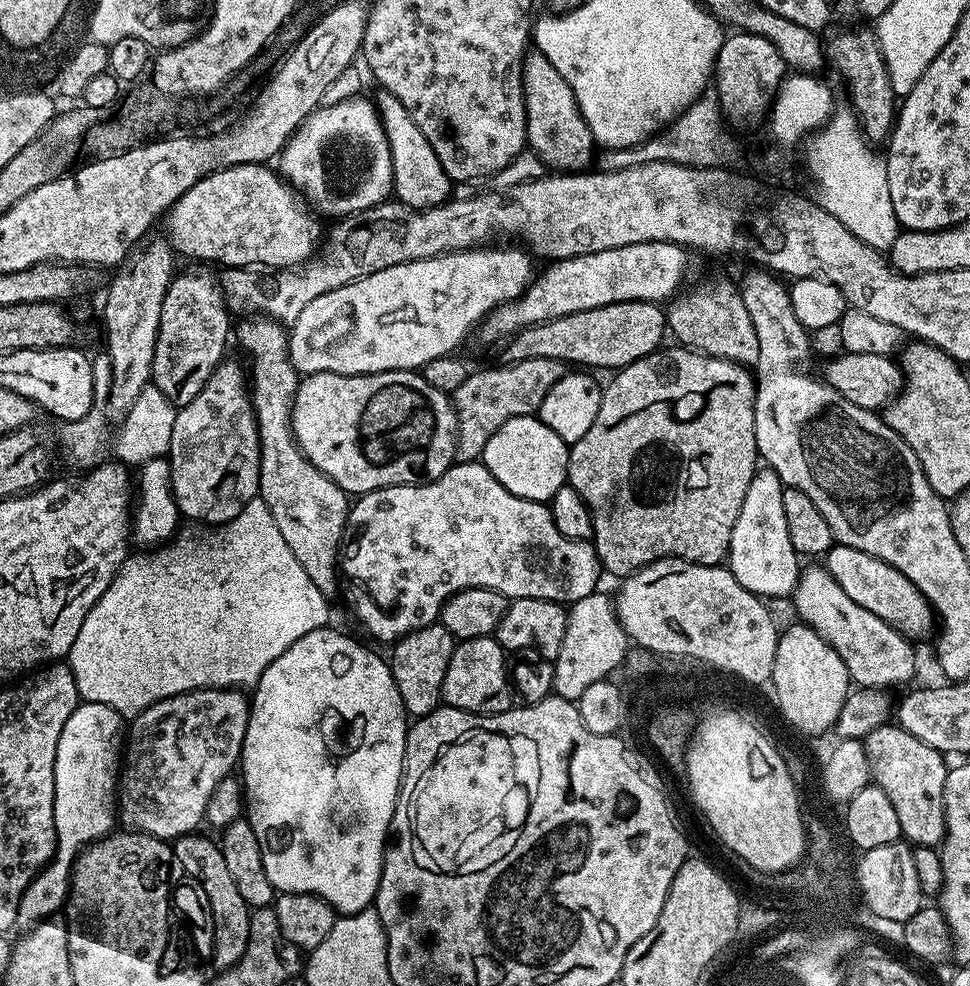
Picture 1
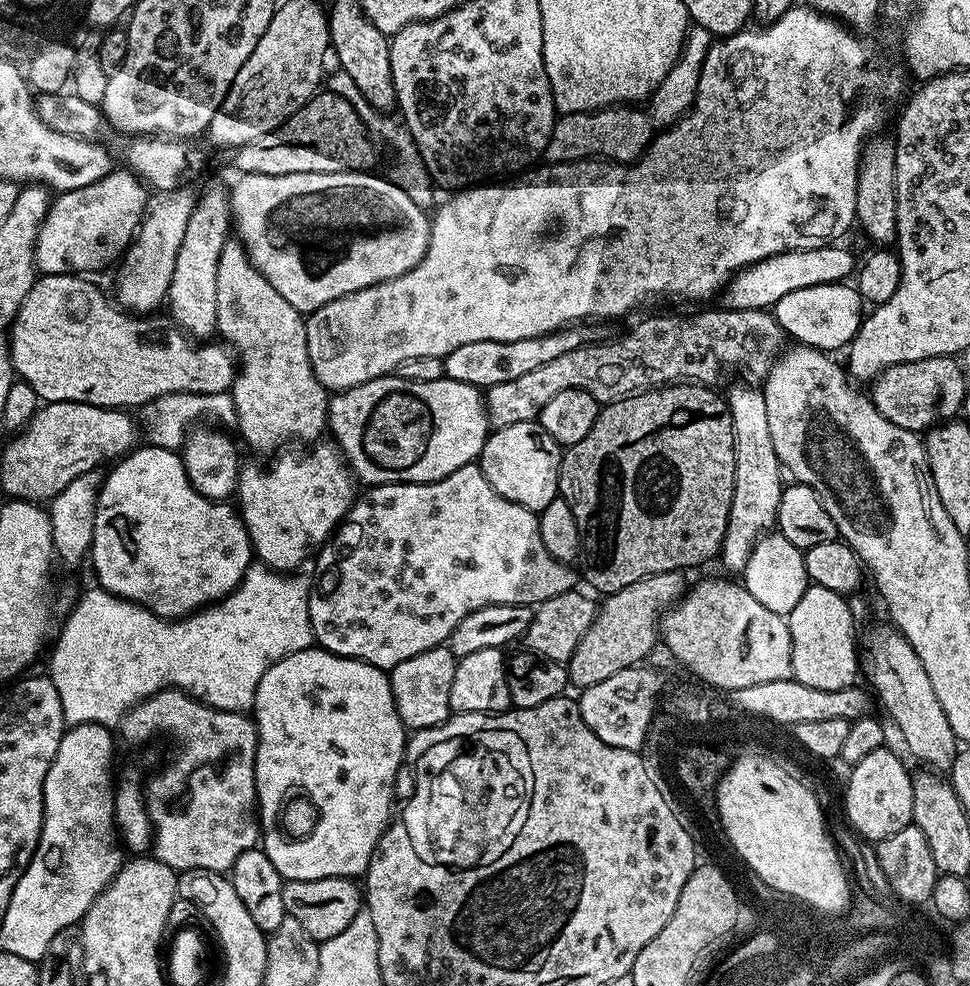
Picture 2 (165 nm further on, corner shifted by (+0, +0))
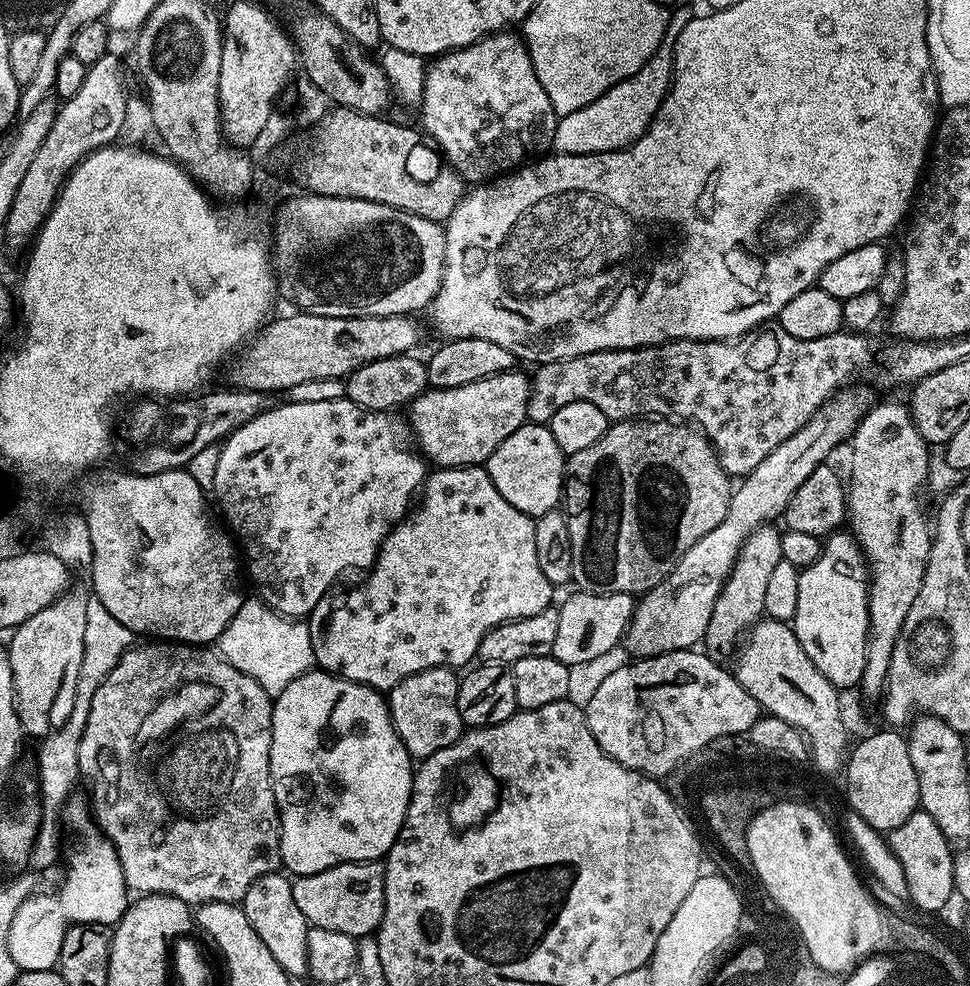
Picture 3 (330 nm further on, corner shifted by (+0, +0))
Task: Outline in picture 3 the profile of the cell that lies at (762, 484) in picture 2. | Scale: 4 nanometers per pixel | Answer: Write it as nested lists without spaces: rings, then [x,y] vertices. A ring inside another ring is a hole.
[[[776,526],[756,528],[749,534],[718,594],[718,600],[714,602],[714,610],[710,613],[710,626],[706,626],[702,641],[708,655],[713,658],[724,658],[720,656],[728,655],[731,657],[741,637],[764,616],[769,579],[778,562],[782,560],[782,532],[781,529],[772,527]]]

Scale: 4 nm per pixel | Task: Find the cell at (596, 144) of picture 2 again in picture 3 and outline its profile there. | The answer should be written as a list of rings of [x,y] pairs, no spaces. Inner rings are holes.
[[[688,4],[681,8],[671,9],[666,26],[666,34],[662,34],[660,48],[630,78],[618,82],[602,98],[594,98],[590,106],[582,106],[582,110],[574,110],[574,114],[566,114],[556,121],[552,148],[566,156],[594,156],[597,152],[618,152],[629,148],[638,138],[642,138],[656,117],[656,112],[668,96],[668,87],[672,85],[674,58],[672,48],[678,42],[678,34],[694,19],[694,11]]]

